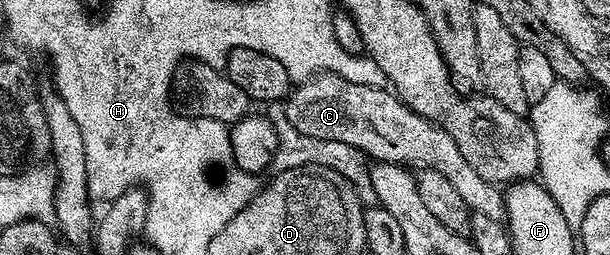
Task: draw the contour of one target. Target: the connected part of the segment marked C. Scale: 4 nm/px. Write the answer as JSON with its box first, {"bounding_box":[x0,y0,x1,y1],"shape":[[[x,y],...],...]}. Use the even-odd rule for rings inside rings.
{"bounding_box":[286,72,506,223],"shape":[[[322,72],[298,82],[286,98],[286,105],[286,124],[301,135],[347,143],[379,163],[441,171],[441,175],[449,179],[453,191],[465,199],[472,214],[479,216],[480,213],[491,223],[499,223],[506,218],[504,194],[473,171],[469,159],[461,155],[461,147],[457,147],[453,135],[446,133],[434,121],[412,113],[394,92],[386,88],[358,86],[335,73]]]}

